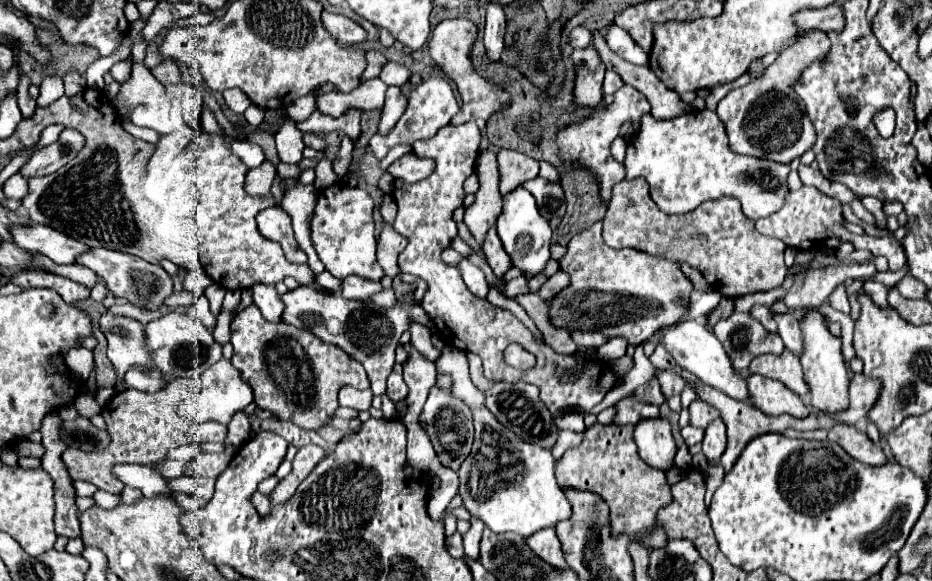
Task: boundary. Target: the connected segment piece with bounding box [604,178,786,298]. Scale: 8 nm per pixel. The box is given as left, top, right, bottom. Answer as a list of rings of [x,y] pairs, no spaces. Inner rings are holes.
[[[644,178],[622,180],[614,186],[604,216],[604,240],[612,248],[634,248],[676,264],[686,262],[702,272],[712,290],[728,298],[778,288],[786,276],[786,244],[756,232],[754,222],[744,216],[736,198],[724,196],[704,202],[688,214],[664,214],[656,208]],[[628,202],[632,202],[632,206],[628,206]]]

